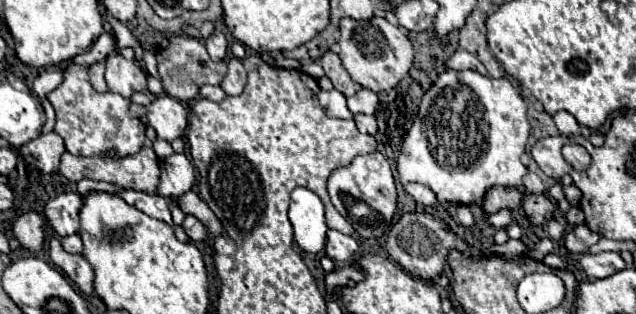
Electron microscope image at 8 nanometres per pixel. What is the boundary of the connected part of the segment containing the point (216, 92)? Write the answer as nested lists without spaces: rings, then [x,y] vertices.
[[[204,85],[200,89],[200,97],[204,99],[210,99],[210,101],[222,101],[226,97],[226,93],[218,87],[218,85]]]

